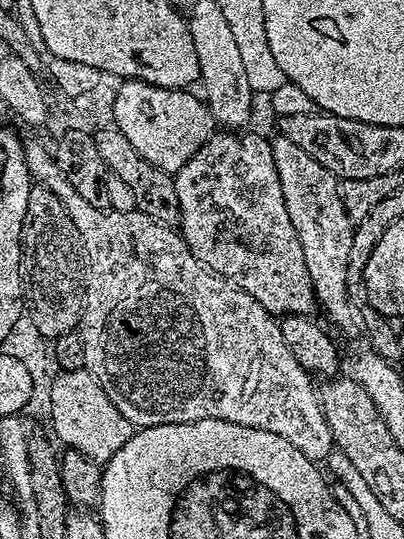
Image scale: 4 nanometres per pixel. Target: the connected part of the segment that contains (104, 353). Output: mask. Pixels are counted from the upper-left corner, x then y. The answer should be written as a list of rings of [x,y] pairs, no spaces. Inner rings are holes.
[[[37,141],[28,142],[25,148],[25,158],[29,164],[30,178],[34,182],[44,185],[46,189],[50,189],[55,195],[59,195],[63,207],[67,207],[67,213],[71,215],[71,221],[81,232],[81,244],[87,262],[85,309],[81,312],[79,326],[79,332],[85,344],[85,369],[96,377],[98,383],[102,385],[103,391],[107,393],[107,397],[119,409],[124,419],[129,420],[132,426],[142,429],[152,425],[191,423],[199,419],[223,419],[227,423],[239,423],[243,426],[271,431],[275,435],[287,439],[287,443],[291,443],[291,447],[297,447],[303,455],[307,455],[307,459],[316,463],[324,462],[334,452],[333,432],[325,417],[325,408],[321,406],[319,389],[313,386],[314,378],[311,376],[310,370],[302,367],[299,359],[295,359],[295,355],[287,347],[281,334],[278,318],[274,317],[272,313],[268,313],[259,303],[255,303],[255,299],[251,295],[230,285],[223,278],[216,277],[210,269],[201,265],[176,228],[163,225],[154,217],[148,217],[146,213],[136,211],[124,213],[112,208],[91,207],[91,203],[87,203],[81,195],[78,195],[75,188],[71,187],[71,184],[61,174],[60,167],[54,160],[54,154],[49,149],[45,150]]]

